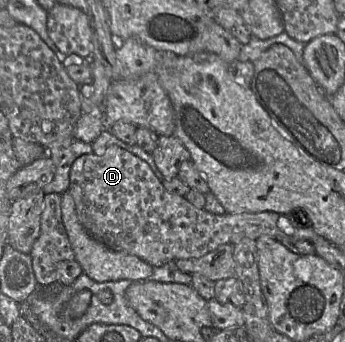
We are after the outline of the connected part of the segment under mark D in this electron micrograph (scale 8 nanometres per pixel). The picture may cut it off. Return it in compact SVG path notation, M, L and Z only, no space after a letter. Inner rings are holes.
M116 145L109 146L101 155L91 153L78 157L71 166L68 191L73 197L79 222L92 238L110 249L137 256L152 267L178 259L200 258L220 245L235 245L244 238L256 241L263 234L274 236L282 231L310 242L316 235L320 236L312 227L294 227L285 215L274 211L216 215L196 208L185 197L167 192L145 161Z

